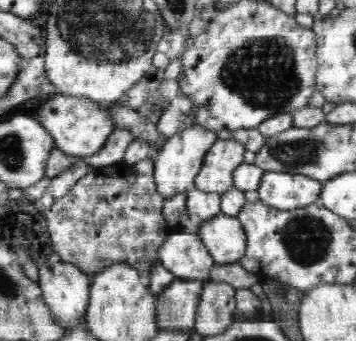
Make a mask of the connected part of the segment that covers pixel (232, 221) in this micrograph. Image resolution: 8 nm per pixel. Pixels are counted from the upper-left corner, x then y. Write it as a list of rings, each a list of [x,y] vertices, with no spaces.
[[[219,214],[203,222],[197,233],[216,264],[239,263],[245,256],[247,237],[237,217]]]

